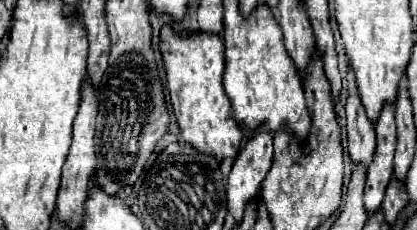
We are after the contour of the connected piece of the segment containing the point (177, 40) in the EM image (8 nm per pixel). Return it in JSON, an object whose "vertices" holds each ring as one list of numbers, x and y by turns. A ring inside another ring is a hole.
{"vertices":[[162,28,160,50,162,50,164,66,166,66,166,80,168,80,172,110,174,110,174,116,176,116,176,122,178,122,178,128,180,128,184,142,192,144,192,148,196,148,198,152,204,152,204,154,216,158,218,162,222,162,226,158,236,160,238,152,244,146,244,136,242,136,242,128,232,118,232,104,230,104,230,100,224,92,224,86,222,86,224,44,222,44,220,36,198,32,198,34,182,38,182,36,174,34,170,28]]}

